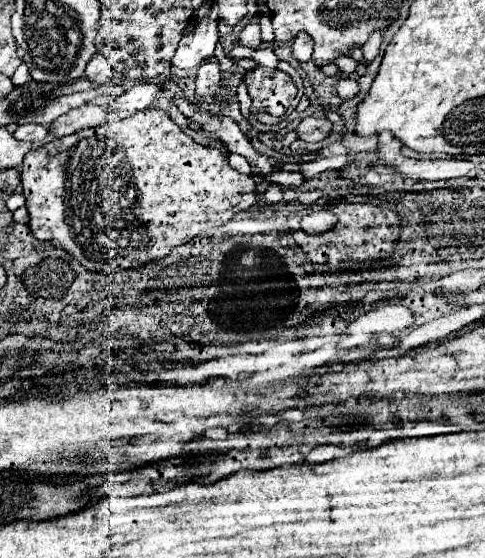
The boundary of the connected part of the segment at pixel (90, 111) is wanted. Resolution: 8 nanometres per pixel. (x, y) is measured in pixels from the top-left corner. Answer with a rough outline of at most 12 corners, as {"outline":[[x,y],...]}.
{"outline":[[82,105],[50,125],[56,137],[108,123],[106,105]]}

